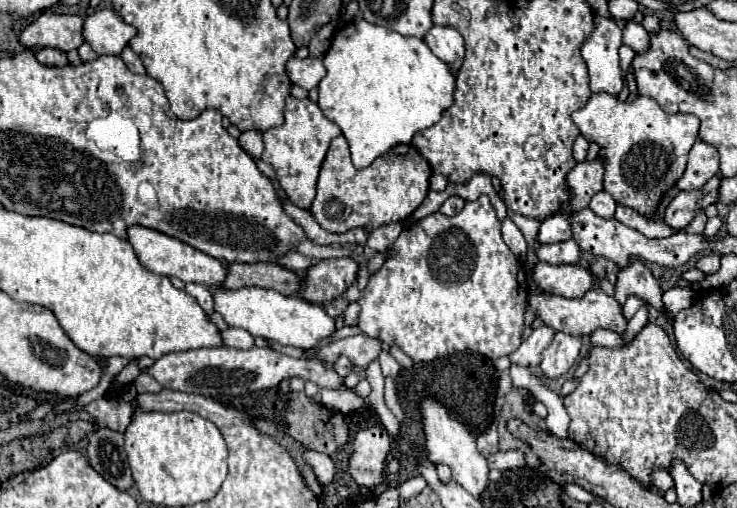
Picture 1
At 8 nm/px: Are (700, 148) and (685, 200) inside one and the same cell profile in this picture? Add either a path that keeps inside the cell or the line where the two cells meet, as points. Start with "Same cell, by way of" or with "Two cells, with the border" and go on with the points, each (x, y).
Two cells, with the border (681, 190), (695, 191), (696, 189), (701, 189), (708, 179), (711, 179), (719, 172)

